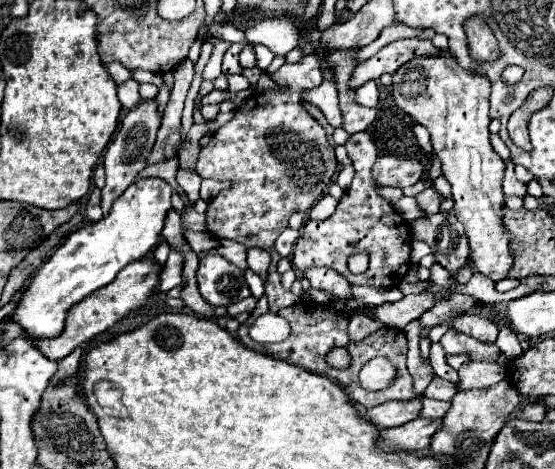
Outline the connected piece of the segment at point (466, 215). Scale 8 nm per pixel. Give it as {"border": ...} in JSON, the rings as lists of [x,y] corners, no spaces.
{"border":[[[443,52],[443,56],[431,56],[431,58],[417,58],[407,62],[407,66],[401,66],[393,74],[393,98],[397,106],[413,118],[415,124],[421,124],[429,130],[431,134],[431,144],[435,148],[435,154],[439,156],[443,164],[443,176],[449,180],[453,188],[453,200],[455,208],[453,214],[463,222],[471,246],[471,264],[473,268],[491,278],[493,282],[499,282],[509,276],[509,270],[513,266],[513,250],[511,250],[511,236],[507,234],[503,226],[503,174],[505,174],[505,164],[499,158],[499,154],[493,150],[489,142],[489,82],[487,78],[473,76],[471,72],[465,72],[457,60],[449,54]]]}

